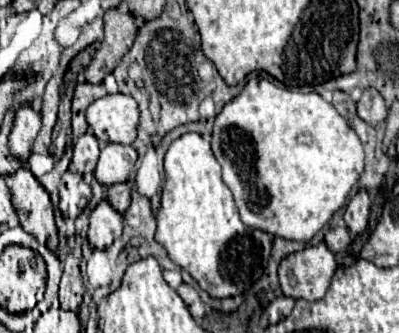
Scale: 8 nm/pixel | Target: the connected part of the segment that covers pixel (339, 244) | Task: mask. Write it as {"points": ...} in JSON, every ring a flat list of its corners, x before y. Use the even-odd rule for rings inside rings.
{"points":[[332,228,332,230,326,234,326,238,324,238,324,242,326,242,326,246,328,246,328,250,330,250,332,254,344,252,344,250,348,248,350,240,352,240,352,238,350,238,350,234,348,234,346,228]]}

